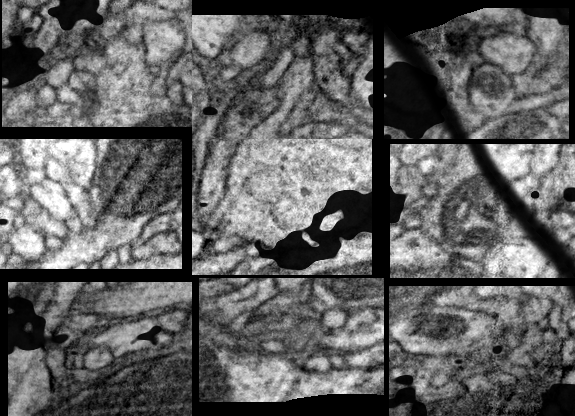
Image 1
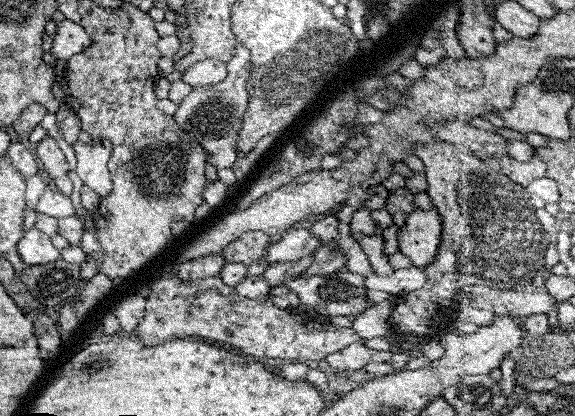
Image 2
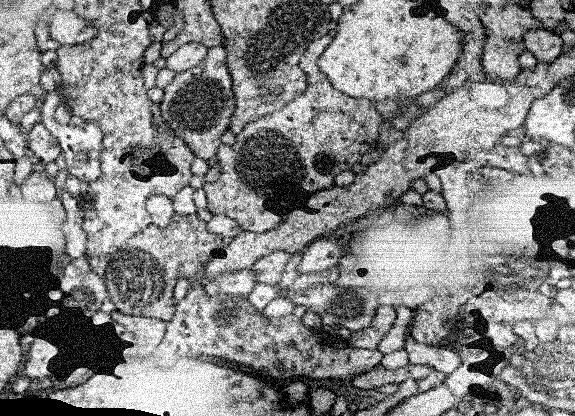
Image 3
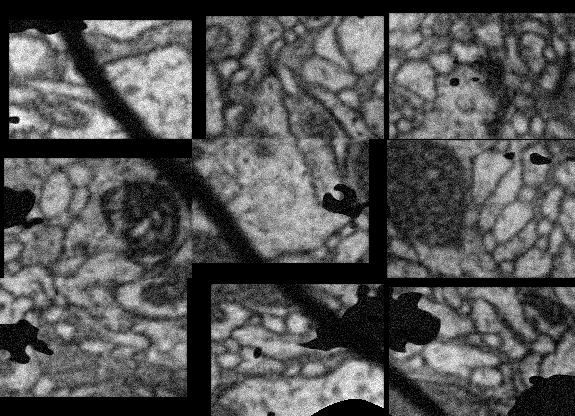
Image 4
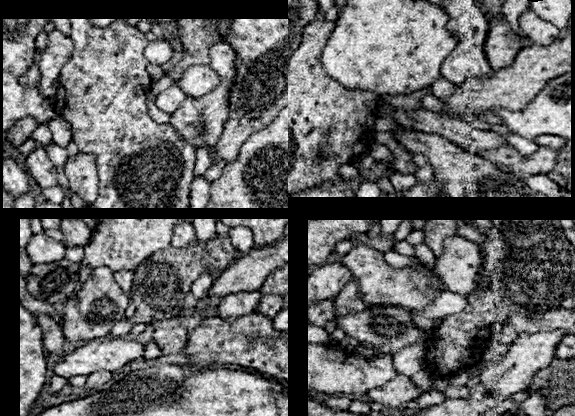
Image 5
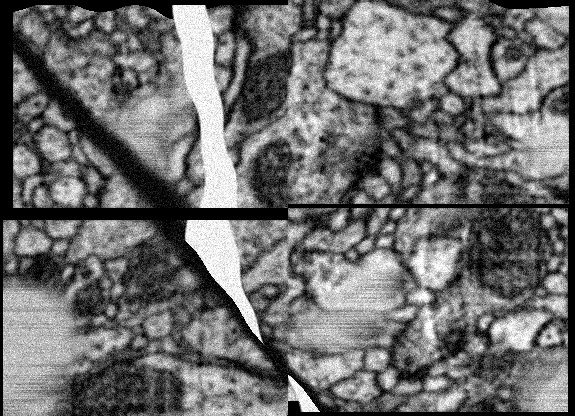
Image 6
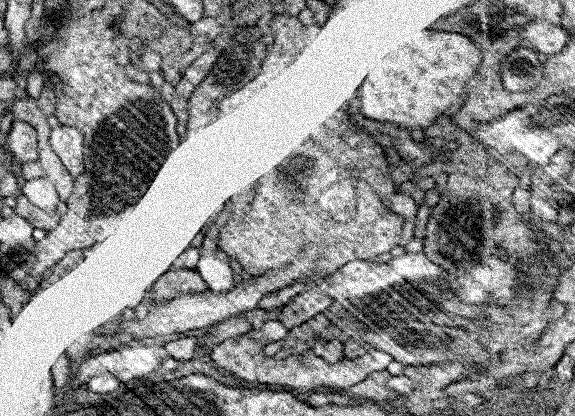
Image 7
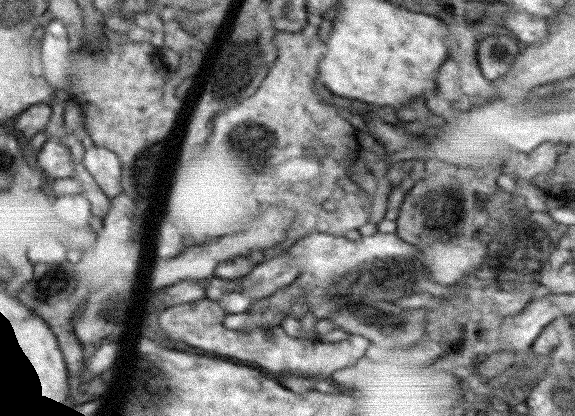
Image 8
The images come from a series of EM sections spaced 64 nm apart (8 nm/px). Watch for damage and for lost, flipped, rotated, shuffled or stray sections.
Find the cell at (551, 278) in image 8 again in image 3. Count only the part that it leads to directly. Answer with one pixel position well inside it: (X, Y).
(574, 303)

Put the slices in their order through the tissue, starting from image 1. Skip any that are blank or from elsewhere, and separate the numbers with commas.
1, 4, 7, 8, 6, 5, 2, 3

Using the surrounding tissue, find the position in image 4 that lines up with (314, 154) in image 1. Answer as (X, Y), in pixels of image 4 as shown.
(222, 172)

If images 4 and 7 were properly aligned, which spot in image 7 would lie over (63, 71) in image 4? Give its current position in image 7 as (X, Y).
(546, 77)

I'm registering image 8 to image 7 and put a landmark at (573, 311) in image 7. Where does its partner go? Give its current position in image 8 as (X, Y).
(554, 292)

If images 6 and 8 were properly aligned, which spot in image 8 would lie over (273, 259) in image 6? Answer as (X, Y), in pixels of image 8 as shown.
(259, 220)

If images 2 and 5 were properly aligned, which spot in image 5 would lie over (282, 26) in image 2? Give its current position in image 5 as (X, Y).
(262, 24)

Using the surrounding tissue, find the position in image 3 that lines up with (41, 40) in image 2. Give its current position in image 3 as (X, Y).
(31, 31)

